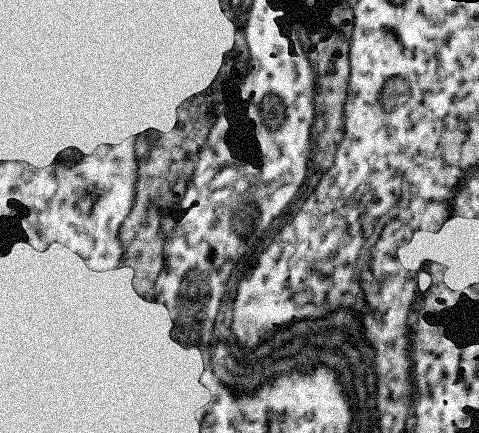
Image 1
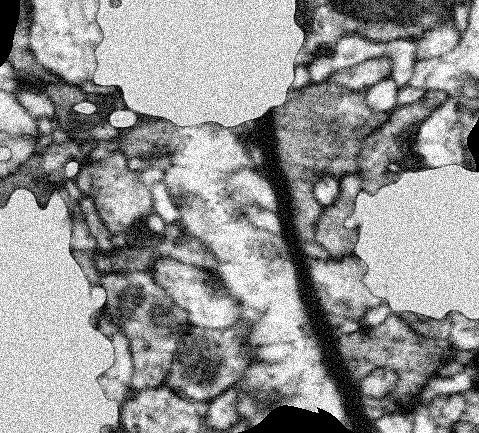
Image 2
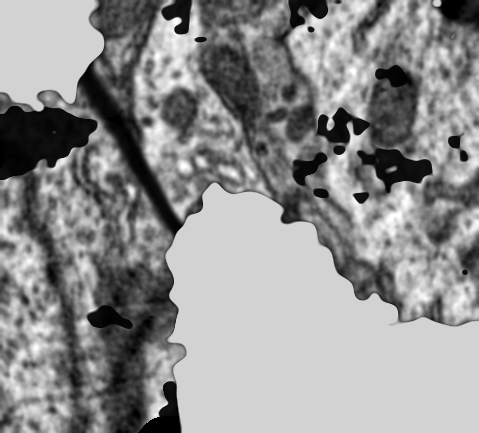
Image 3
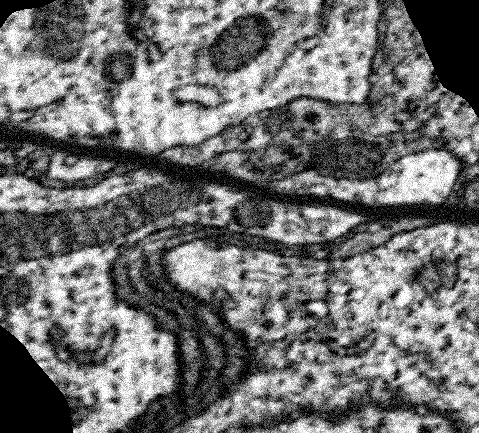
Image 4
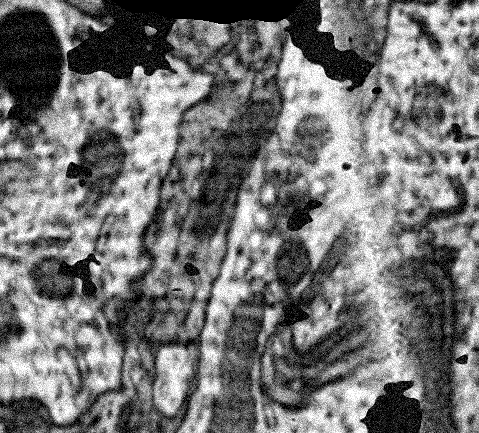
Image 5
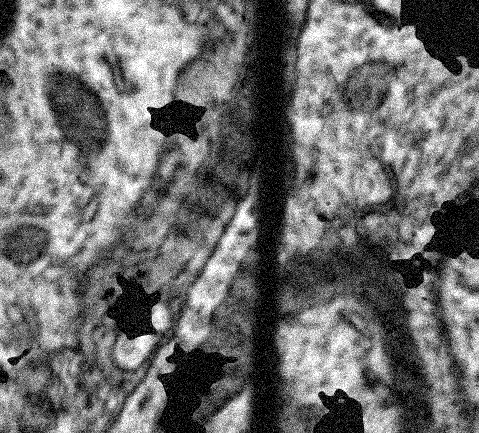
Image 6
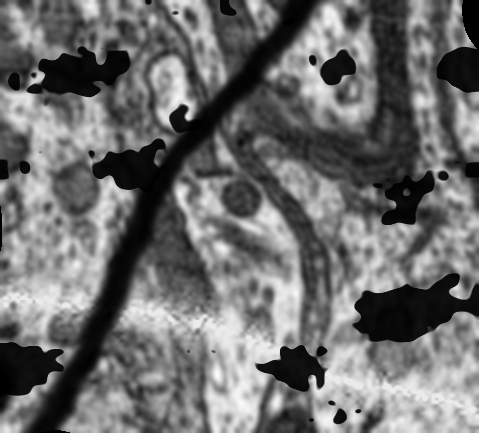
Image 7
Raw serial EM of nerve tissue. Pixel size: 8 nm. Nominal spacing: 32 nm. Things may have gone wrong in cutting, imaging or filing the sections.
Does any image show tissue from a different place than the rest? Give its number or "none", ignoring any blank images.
2

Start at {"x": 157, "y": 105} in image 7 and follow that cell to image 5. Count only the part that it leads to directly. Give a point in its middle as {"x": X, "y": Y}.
{"x": 174, "y": 375}

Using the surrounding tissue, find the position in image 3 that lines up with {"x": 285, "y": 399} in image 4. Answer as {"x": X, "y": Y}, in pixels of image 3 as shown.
{"x": 65, "y": 259}

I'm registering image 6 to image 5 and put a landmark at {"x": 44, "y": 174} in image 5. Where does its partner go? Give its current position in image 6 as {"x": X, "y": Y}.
{"x": 21, "y": 121}

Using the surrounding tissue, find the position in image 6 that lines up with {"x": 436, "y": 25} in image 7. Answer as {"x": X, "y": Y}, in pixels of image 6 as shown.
{"x": 460, "y": 382}

